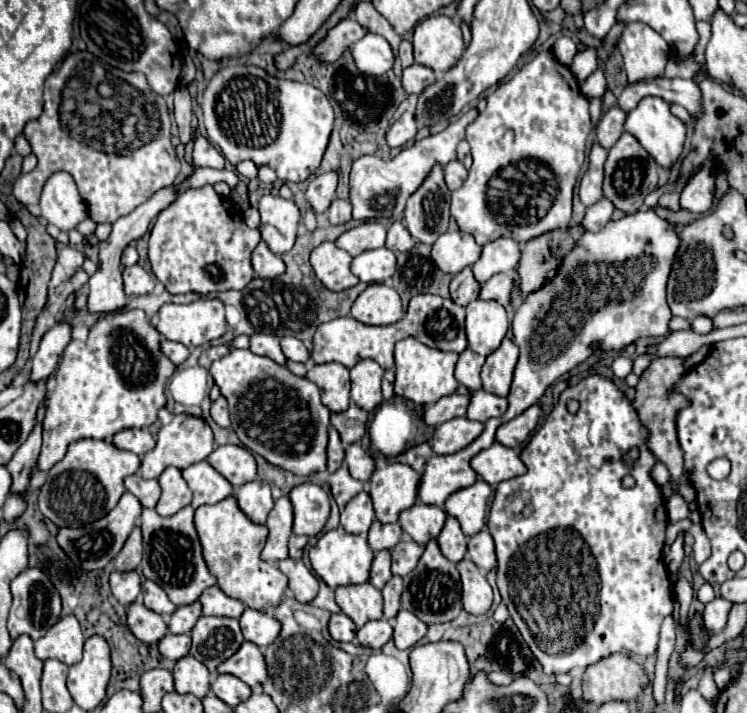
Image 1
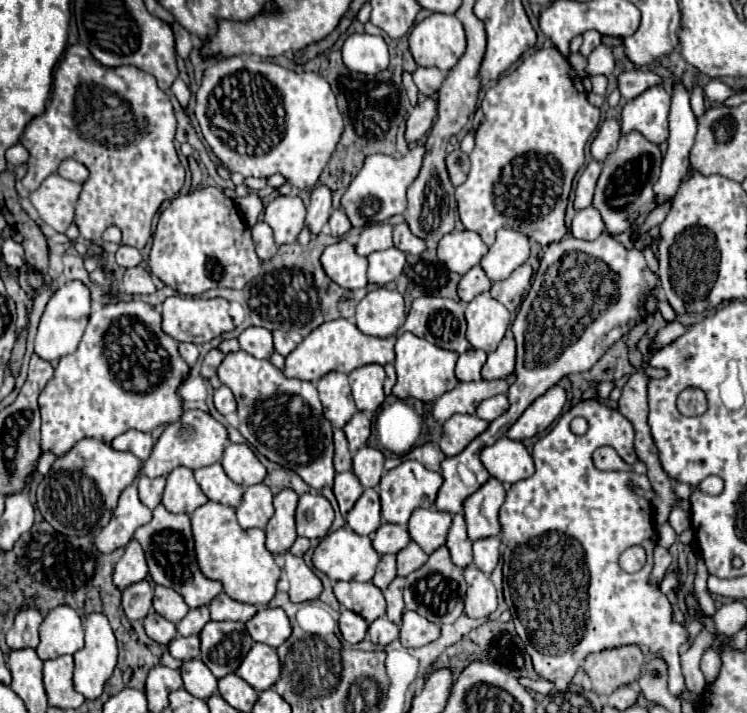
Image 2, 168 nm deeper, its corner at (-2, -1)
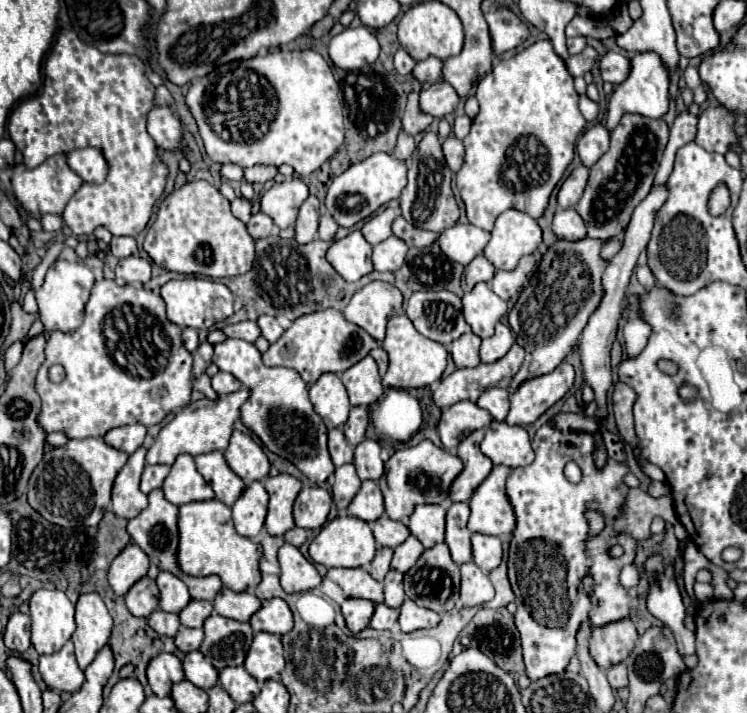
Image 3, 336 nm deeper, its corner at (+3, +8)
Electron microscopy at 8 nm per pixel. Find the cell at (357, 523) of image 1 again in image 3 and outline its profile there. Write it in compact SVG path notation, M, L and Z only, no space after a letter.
M362 481L360 491L352 499L352 503L348 505L348 515L362 519L366 523L372 523L382 513L384 513L384 501L382 501L380 487L374 481Z

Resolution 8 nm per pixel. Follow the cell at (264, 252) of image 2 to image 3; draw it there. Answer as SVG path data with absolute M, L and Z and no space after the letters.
M256 213L256 215L250 217L250 221L248 221L248 233L250 233L252 239L264 239L272 231L274 231L274 223L272 223L272 219L268 215Z

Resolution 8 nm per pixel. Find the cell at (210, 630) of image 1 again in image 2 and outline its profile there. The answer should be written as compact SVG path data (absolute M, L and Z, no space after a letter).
M207 622L201 630L201 656L199 660L213 672L215 678L223 678L235 672L241 660L251 650L253 640L241 622Z

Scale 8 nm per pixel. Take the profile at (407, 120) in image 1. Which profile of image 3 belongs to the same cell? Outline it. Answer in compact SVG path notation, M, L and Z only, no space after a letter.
M434 83L420 91L420 111L434 117L446 117L458 101L456 91L448 83Z

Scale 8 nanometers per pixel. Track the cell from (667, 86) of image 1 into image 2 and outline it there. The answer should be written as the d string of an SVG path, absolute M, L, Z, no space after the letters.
M635 68L635 70L625 70L619 74L617 78L619 82L619 92L625 100L633 100L637 98L641 92L645 92L649 86L659 84L661 78L657 74L653 74L647 68Z

